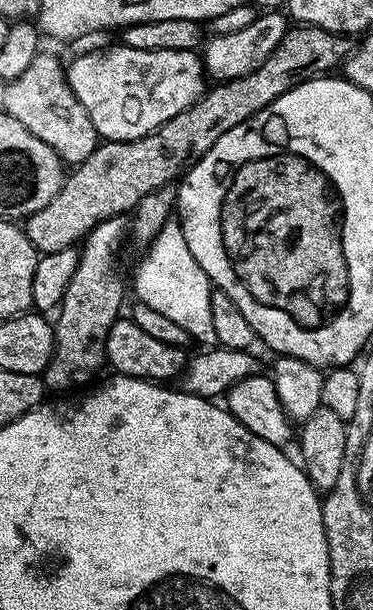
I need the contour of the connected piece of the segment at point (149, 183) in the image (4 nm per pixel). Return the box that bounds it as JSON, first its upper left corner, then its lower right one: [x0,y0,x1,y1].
[24,26,352,253]

